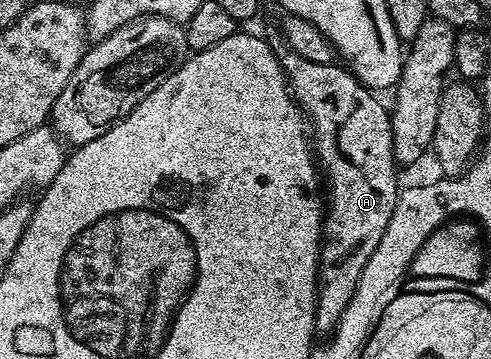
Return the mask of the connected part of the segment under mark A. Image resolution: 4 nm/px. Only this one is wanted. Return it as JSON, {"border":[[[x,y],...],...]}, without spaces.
{"border":[[[282,33],[270,35],[271,51],[277,56],[279,66],[287,78],[287,88],[291,97],[299,103],[306,121],[309,123],[309,137],[313,143],[313,153],[317,165],[325,179],[325,213],[323,215],[323,241],[319,244],[319,295],[315,305],[315,329],[320,335],[330,335],[337,328],[339,317],[349,308],[353,292],[357,292],[357,280],[369,264],[369,256],[381,244],[385,227],[393,217],[399,199],[401,183],[395,175],[397,163],[393,152],[393,128],[386,105],[378,102],[376,95],[362,86],[342,64],[313,64],[305,56],[297,56],[283,39]]]}

